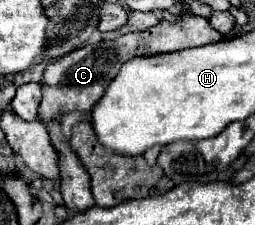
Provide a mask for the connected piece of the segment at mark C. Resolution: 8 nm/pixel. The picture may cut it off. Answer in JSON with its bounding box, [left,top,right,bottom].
[38,16,224,122]

